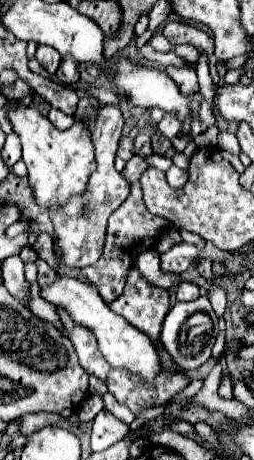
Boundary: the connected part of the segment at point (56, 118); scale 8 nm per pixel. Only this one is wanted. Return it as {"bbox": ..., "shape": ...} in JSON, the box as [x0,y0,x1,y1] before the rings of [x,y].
{"bbox":[48,108,74,130],"shape":[[[54,108],[48,112],[48,118],[50,118],[50,122],[52,122],[56,128],[60,128],[60,130],[70,128],[70,126],[74,124],[74,118],[72,118],[72,116],[64,116],[62,112],[56,112]]]}

